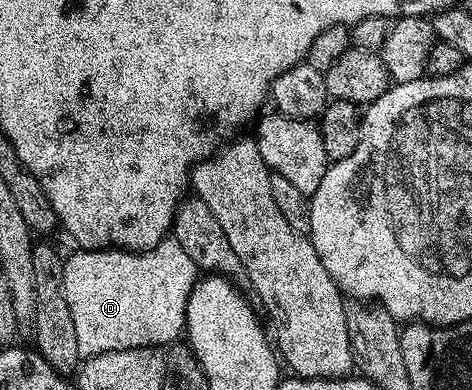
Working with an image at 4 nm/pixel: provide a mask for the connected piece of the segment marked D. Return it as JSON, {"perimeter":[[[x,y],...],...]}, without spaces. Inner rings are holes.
{"perimeter":[[[167,238],[158,243],[154,248],[146,252],[128,252],[125,250],[74,250],[71,256],[67,255],[64,260],[64,282],[62,283],[62,293],[68,302],[68,310],[72,310],[72,326],[76,326],[76,346],[83,357],[106,354],[109,351],[128,350],[129,348],[148,347],[157,349],[162,344],[170,344],[177,336],[183,335],[186,327],[186,307],[188,298],[192,294],[195,284],[200,279],[200,269],[188,258],[188,253],[180,242],[173,238]]]}

